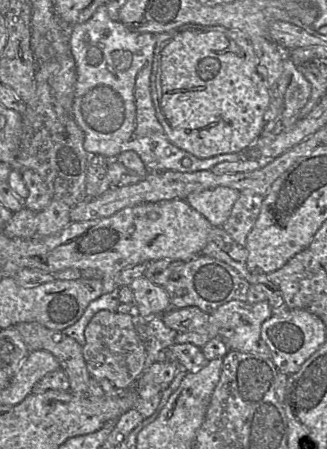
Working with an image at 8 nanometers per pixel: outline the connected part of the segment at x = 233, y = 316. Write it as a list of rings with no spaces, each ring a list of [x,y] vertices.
[[[232,300],[219,306],[214,313],[209,314],[210,317],[206,324],[206,333],[178,332],[175,337],[175,344],[190,343],[202,348],[208,341],[218,339],[229,350],[236,350],[243,353],[256,353],[271,357],[268,345],[261,338],[261,327],[264,321],[272,315],[273,313],[267,300],[258,303]]]

